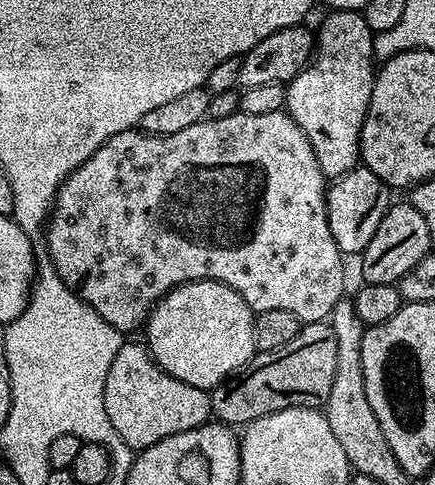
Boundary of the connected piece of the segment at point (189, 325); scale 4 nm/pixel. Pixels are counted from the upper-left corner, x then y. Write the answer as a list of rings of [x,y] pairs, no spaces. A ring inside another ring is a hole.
[[[189,280],[172,288],[148,315],[146,347],[166,374],[205,390],[217,388],[256,355],[252,307],[230,286],[217,280]]]

